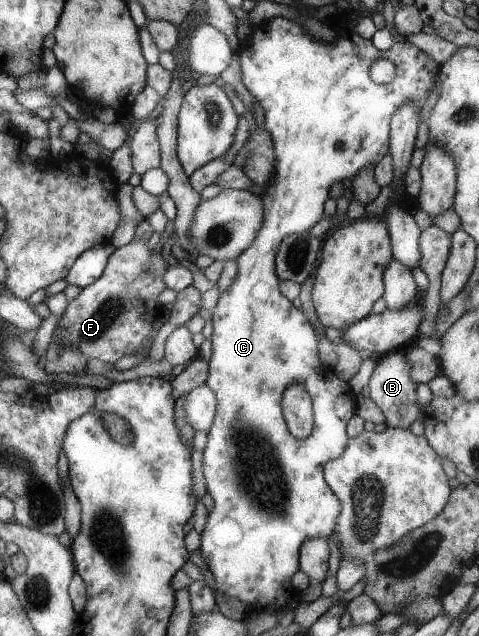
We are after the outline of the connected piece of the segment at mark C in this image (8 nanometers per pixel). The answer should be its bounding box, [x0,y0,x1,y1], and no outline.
[200,16,440,615]

